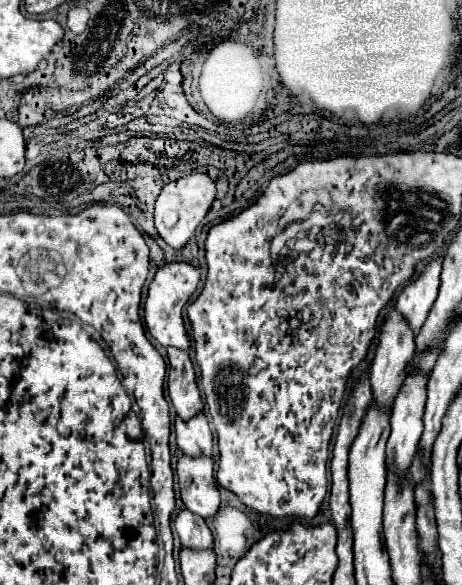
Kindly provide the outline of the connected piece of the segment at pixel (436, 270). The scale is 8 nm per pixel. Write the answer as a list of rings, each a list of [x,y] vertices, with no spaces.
[[[442,259],[432,261],[418,279],[414,279],[408,287],[402,289],[402,293],[398,297],[396,311],[408,321],[408,325],[414,333],[420,331],[420,327],[424,325],[424,321],[438,297],[440,265],[442,265]]]

